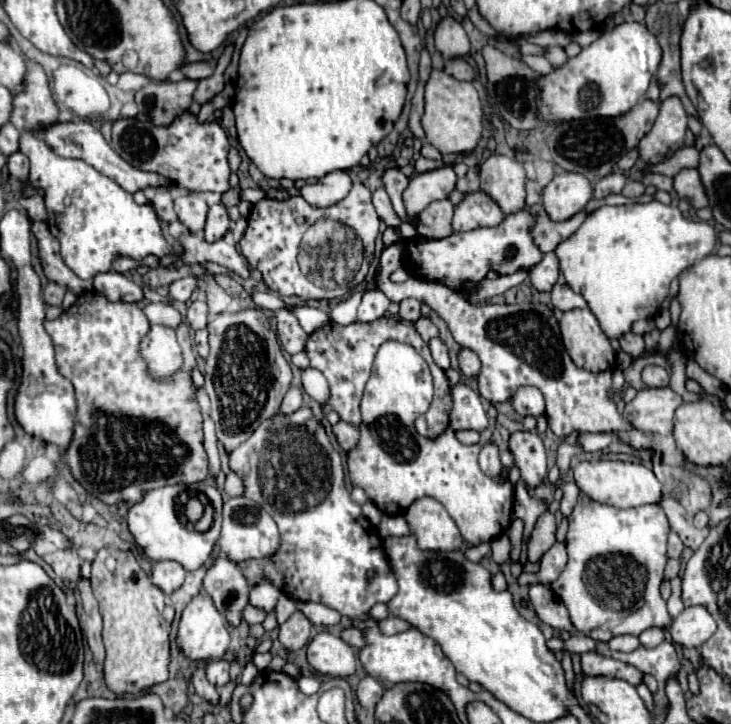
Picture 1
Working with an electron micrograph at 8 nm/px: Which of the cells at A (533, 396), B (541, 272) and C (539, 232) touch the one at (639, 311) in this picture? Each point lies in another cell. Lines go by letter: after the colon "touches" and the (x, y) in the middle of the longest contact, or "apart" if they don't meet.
A: apart
B: touches (558, 263)
C: touches (574, 231)

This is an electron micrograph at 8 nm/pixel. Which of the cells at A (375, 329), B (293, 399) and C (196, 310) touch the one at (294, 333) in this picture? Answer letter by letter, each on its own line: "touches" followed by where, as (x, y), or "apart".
A: touches (306, 342)
B: apart
C: apart

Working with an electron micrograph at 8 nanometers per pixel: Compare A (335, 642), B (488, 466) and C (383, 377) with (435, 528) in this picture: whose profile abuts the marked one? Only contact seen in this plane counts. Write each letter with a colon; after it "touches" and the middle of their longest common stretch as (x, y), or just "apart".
A: apart
B: apart
C: touches (445, 509)

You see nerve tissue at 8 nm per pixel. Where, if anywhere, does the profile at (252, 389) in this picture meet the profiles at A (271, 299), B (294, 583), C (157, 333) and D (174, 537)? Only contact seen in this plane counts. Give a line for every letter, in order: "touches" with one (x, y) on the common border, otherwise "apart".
A: touches (262, 309)
B: touches (253, 432)
C: apart
D: apart

